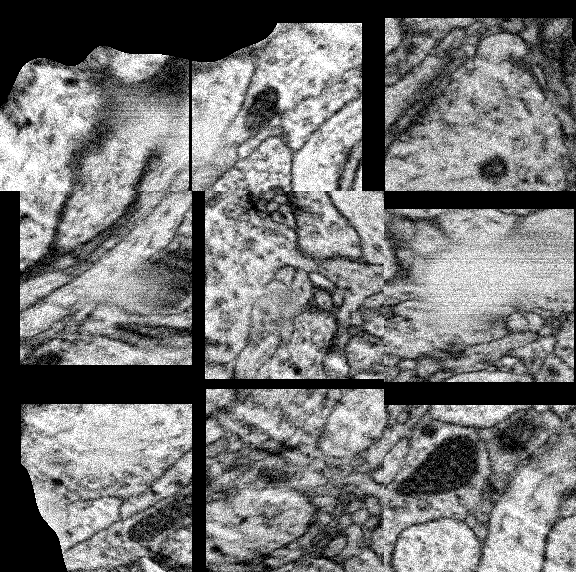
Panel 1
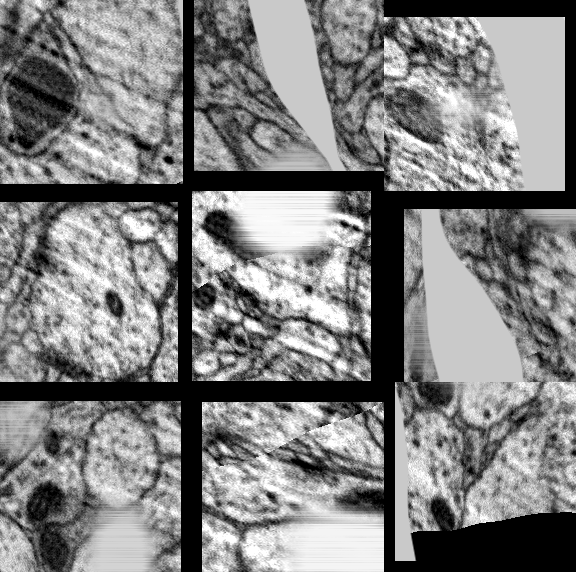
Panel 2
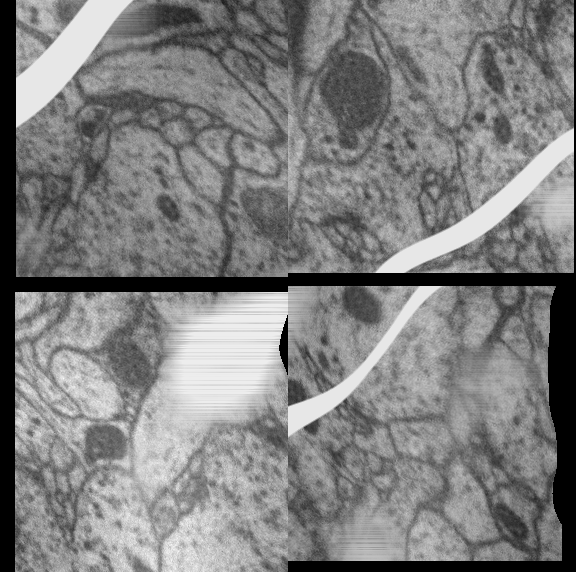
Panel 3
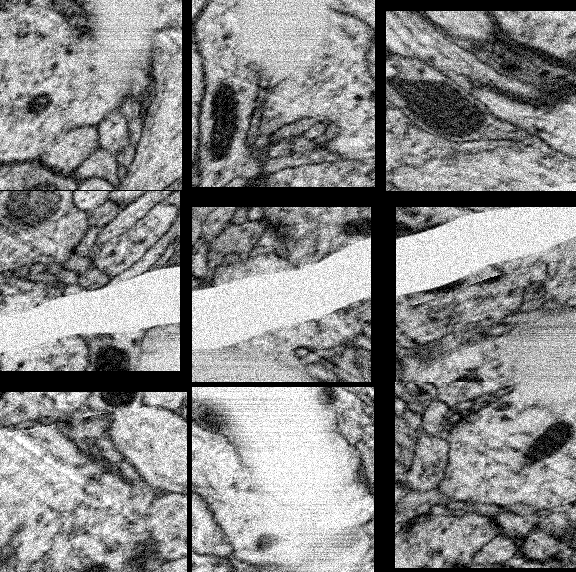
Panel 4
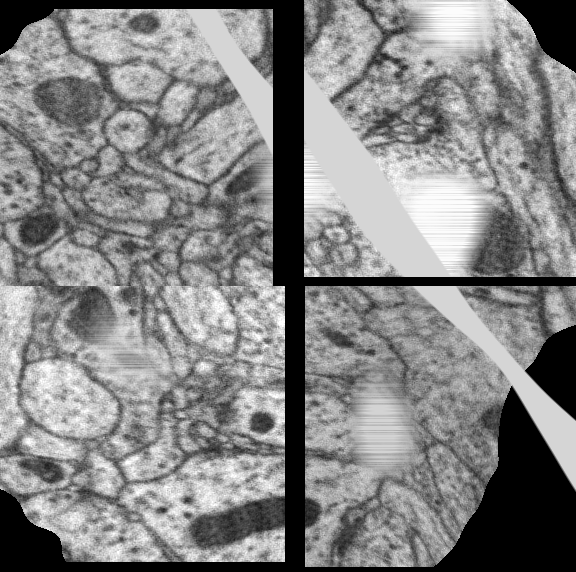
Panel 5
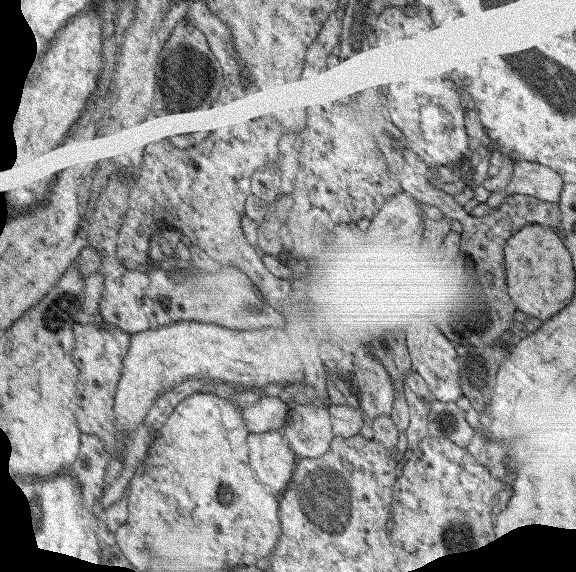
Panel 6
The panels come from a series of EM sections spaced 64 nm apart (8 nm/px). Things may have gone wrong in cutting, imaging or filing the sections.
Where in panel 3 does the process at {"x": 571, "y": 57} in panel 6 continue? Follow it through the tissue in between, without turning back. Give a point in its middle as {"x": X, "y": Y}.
{"x": 365, "y": 318}

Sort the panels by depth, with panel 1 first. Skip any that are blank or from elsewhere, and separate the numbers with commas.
1, 6, 5, 2, 4, 3

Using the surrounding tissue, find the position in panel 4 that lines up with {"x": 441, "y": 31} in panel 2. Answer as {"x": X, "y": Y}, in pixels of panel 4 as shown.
{"x": 123, "y": 245}

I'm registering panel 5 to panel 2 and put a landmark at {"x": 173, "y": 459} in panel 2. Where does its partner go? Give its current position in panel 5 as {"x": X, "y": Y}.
{"x": 30, "y": 427}

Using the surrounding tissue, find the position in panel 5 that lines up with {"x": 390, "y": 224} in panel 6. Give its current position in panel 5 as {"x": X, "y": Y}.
{"x": 215, "y": 329}

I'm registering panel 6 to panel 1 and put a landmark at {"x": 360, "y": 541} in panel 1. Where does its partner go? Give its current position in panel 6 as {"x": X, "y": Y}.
{"x": 507, "y": 186}

